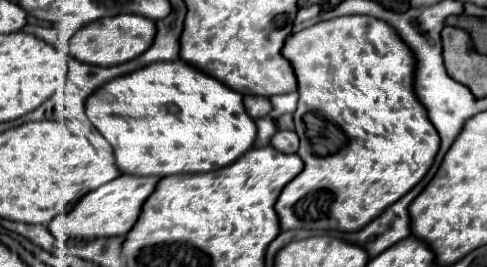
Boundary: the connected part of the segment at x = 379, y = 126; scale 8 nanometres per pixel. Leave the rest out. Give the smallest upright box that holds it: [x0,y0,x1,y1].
[275,16,439,232]

